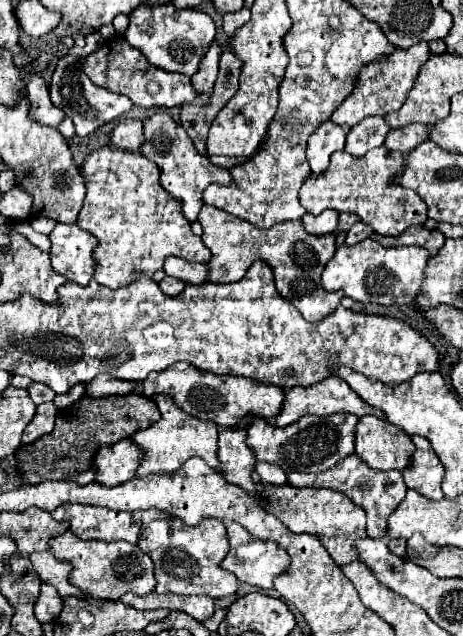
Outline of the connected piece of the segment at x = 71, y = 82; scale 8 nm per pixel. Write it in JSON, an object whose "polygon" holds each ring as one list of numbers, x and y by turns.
{"polygon":[[71,48,59,62,57,62,57,68,53,72,53,80,51,80,51,100,63,108,63,112,73,120,75,124,75,130,77,130,77,136,85,138,89,134,93,134,97,128,101,128,103,124,111,122,113,118,129,112,133,108,133,102,127,100,127,96,123,94,115,94,115,92,109,92,97,84,93,84,85,72,81,70,81,58,85,56,83,48]]}

